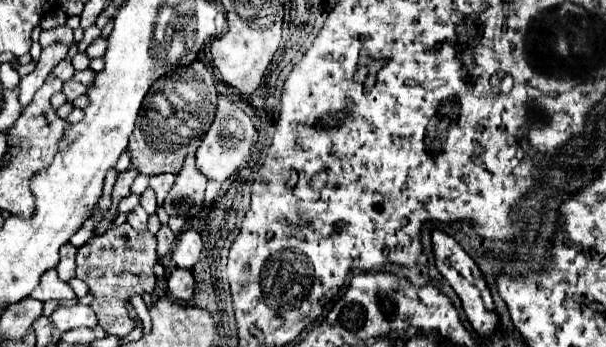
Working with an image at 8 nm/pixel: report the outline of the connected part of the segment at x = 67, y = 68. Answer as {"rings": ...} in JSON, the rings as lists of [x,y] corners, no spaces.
{"rings":[[[63,60],[63,62],[53,70],[53,76],[57,76],[61,82],[71,80],[73,74],[75,74],[75,68],[73,68],[73,64],[71,64],[69,60]]]}

